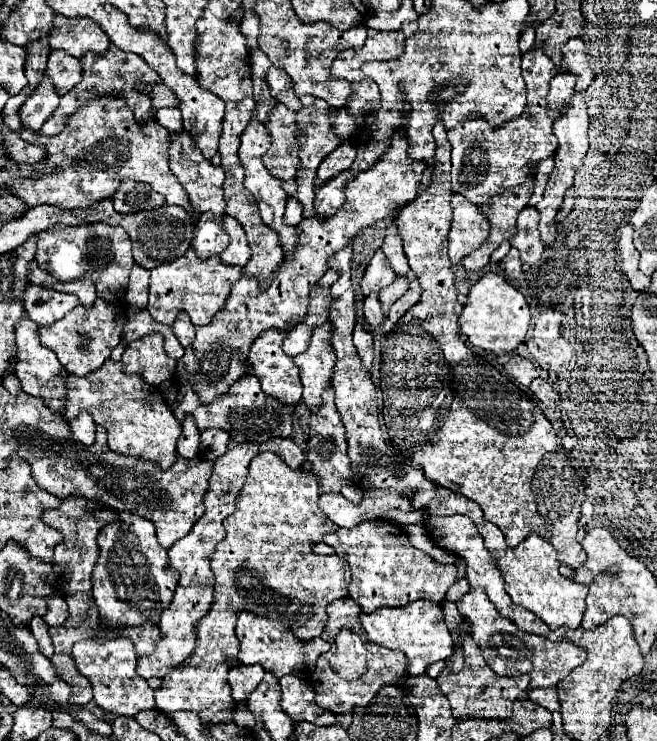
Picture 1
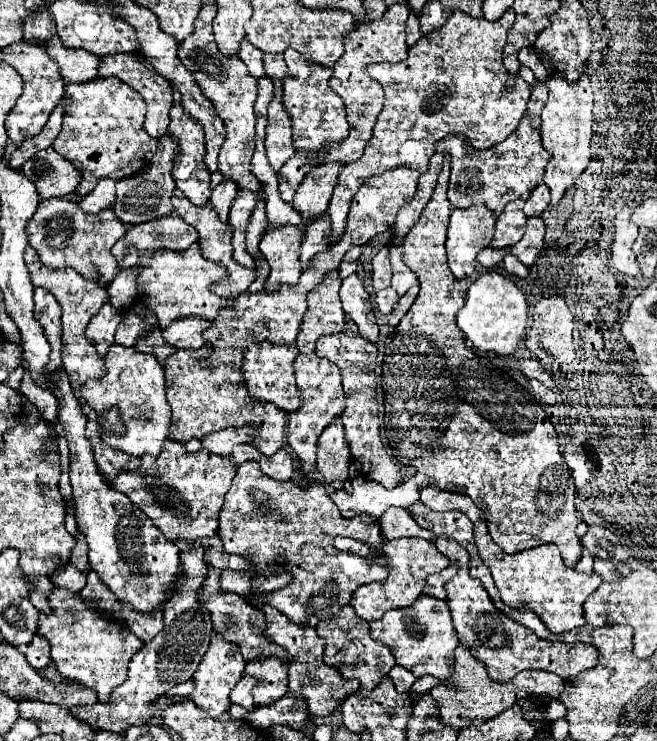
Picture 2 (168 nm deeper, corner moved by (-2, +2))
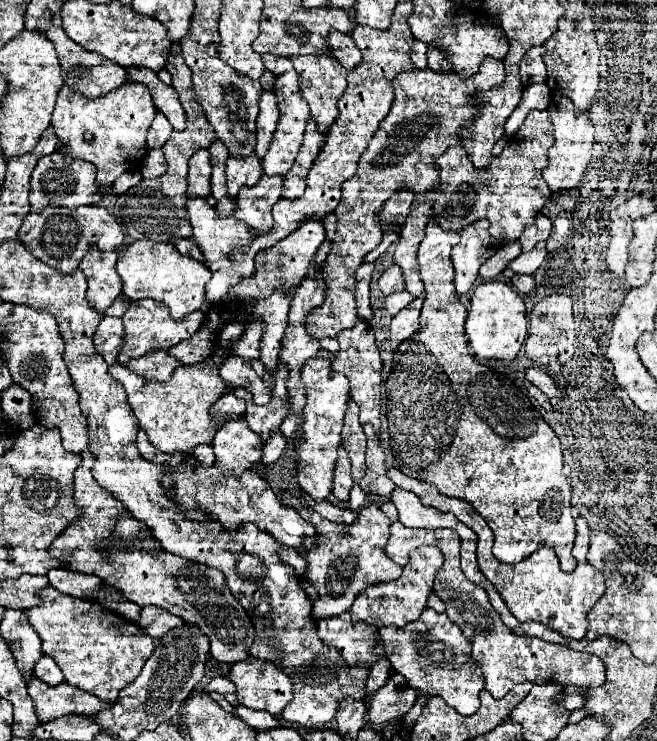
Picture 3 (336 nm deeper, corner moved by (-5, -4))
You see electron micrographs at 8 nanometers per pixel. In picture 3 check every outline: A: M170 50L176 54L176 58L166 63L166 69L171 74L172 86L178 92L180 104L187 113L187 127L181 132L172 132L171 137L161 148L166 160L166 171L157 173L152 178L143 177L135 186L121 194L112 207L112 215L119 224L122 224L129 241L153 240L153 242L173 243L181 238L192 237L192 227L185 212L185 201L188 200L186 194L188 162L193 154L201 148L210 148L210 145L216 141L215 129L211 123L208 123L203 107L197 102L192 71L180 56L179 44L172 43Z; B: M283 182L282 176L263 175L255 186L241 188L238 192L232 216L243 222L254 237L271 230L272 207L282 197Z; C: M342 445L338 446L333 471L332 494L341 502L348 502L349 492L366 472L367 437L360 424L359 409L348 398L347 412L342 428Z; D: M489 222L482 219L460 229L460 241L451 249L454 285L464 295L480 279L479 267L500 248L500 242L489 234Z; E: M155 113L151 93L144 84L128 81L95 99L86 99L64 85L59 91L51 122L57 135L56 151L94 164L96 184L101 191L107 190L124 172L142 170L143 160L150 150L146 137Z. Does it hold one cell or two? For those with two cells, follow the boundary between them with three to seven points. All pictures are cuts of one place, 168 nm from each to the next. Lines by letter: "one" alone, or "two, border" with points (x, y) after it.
A: one
B: one
C: two, border (342, 445), (348, 455), (350, 476), (354, 483)
D: one
E: one

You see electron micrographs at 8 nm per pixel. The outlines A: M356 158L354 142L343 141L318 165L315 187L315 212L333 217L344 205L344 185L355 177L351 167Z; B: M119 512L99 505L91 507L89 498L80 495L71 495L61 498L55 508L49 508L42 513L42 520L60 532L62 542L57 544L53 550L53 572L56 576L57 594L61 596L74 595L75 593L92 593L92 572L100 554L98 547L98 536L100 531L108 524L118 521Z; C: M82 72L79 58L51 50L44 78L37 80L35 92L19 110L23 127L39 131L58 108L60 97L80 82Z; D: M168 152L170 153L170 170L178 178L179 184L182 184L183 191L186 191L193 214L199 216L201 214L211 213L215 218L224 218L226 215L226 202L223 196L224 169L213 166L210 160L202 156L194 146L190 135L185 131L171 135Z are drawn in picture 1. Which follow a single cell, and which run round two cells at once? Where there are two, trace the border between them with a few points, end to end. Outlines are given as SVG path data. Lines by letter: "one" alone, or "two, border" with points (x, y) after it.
A: two, border (350, 169), (343, 169), (317, 185)
B: one
C: two, border (44, 74), (53, 85), (54, 91), (59, 97)
D: one

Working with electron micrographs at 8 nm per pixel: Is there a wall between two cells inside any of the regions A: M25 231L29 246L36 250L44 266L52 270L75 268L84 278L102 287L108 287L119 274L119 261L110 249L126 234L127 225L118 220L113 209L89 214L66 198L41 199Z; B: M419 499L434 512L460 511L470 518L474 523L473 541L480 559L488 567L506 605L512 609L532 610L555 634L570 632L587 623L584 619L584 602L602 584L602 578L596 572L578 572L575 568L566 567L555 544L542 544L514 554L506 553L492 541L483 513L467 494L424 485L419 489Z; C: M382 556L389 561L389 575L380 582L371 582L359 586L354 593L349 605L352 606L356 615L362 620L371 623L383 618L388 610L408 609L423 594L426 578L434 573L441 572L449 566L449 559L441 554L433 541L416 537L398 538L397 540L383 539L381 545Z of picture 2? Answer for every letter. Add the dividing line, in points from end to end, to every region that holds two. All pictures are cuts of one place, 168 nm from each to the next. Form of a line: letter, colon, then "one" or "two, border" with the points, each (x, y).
A: one
B: one
C: one

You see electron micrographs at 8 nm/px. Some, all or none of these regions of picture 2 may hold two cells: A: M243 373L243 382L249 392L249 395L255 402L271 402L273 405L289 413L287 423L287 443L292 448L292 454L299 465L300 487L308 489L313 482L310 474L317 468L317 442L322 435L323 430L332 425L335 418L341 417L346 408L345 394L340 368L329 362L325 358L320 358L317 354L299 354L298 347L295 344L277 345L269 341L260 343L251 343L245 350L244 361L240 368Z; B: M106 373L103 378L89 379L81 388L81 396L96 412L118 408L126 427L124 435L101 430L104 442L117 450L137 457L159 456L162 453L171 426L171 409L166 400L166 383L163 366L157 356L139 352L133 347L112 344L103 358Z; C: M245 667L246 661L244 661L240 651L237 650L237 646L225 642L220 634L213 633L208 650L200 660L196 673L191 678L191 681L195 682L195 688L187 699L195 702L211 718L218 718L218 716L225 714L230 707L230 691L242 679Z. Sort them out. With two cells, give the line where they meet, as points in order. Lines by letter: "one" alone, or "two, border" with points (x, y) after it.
A: two, border (299, 354), (294, 359), (292, 369), (300, 401), (289, 413)
B: one
C: one

